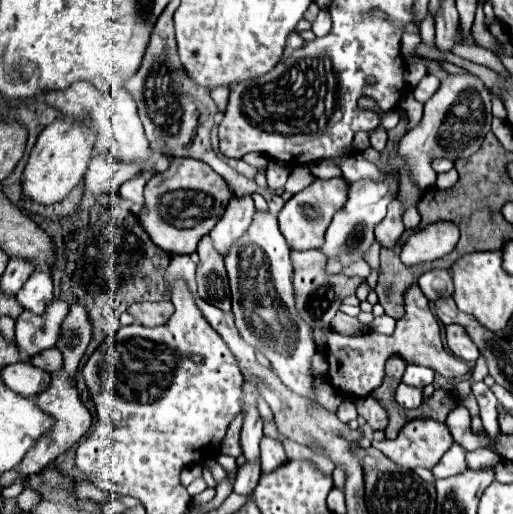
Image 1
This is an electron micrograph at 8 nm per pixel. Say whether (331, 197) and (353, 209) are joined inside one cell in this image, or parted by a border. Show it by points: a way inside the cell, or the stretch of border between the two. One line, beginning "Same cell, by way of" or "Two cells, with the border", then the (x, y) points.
Two cells, with the border (319, 249), (324, 243), (324, 236), (330, 222), (332, 222), (332, 218), (335, 217), (347, 202), (349, 183)

